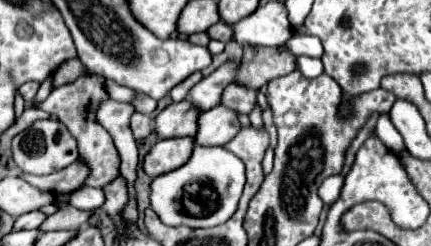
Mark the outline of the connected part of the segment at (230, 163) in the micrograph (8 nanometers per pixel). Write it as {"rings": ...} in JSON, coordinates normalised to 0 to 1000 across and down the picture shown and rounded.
{"rings":[[[452,593],[434,667],[374,707],[350,748],[350,846],[387,919],[490,927],[527,902],[550,854],[571,744],[568,671],[527,602]]]}

